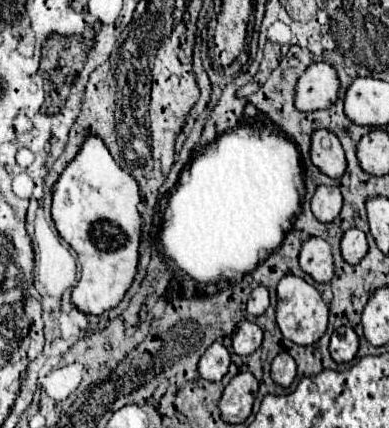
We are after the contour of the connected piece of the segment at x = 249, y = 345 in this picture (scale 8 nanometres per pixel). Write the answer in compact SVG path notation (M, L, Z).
M243 319L233 333L233 349L237 355L251 355L261 347L261 341L263 341L263 331L247 319Z

